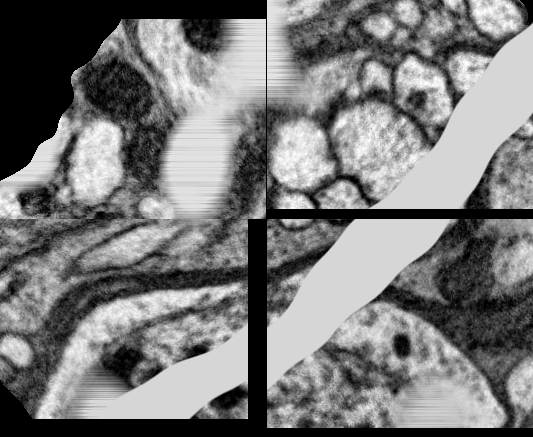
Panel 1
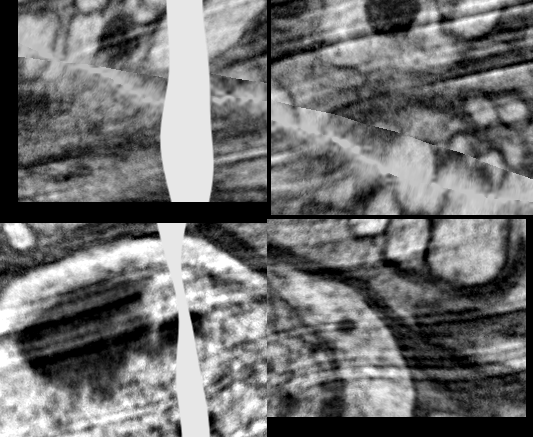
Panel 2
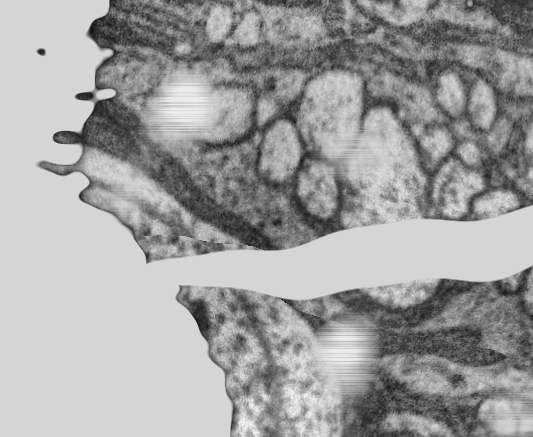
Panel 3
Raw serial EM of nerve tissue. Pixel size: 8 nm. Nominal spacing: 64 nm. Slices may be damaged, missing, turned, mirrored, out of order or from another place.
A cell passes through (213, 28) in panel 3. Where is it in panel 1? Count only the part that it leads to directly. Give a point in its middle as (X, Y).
(160, 210)

